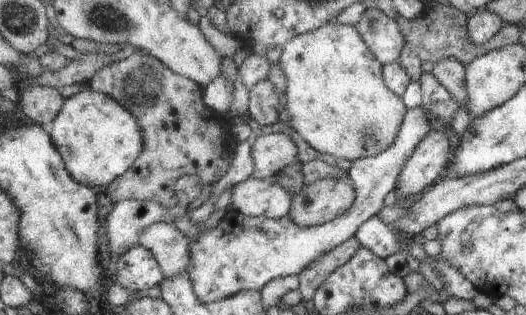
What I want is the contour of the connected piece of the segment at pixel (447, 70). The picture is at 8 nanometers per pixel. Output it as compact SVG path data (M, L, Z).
M444 58L440 62L434 62L429 73L434 76L442 88L448 90L448 94L456 100L458 108L468 113L468 110L466 110L463 66L460 66L456 60Z

